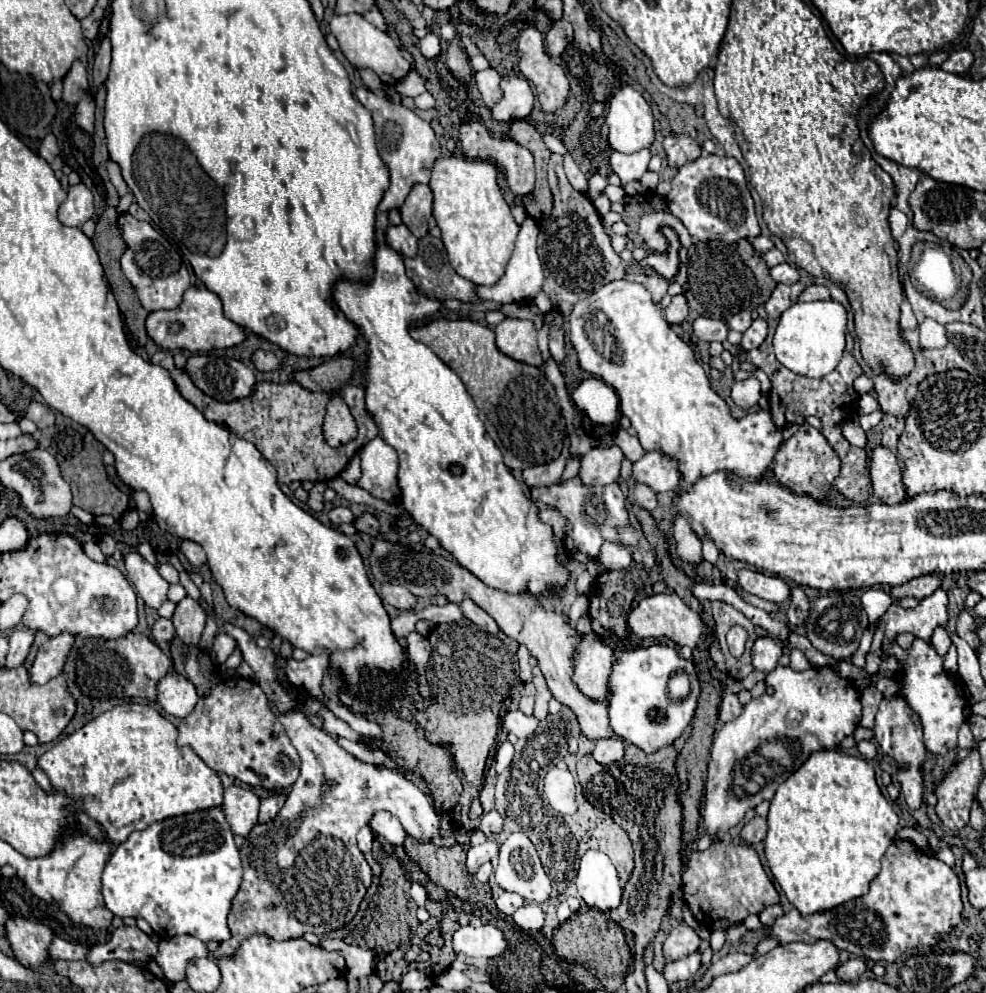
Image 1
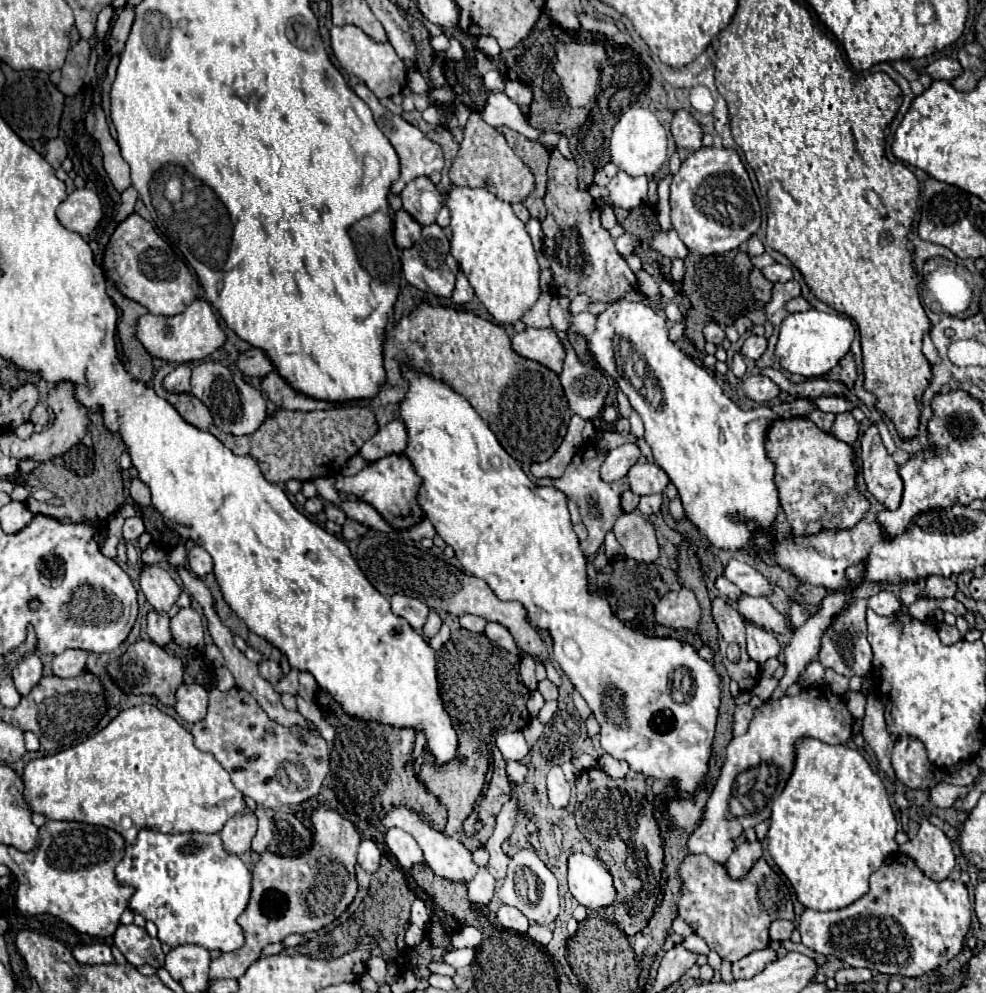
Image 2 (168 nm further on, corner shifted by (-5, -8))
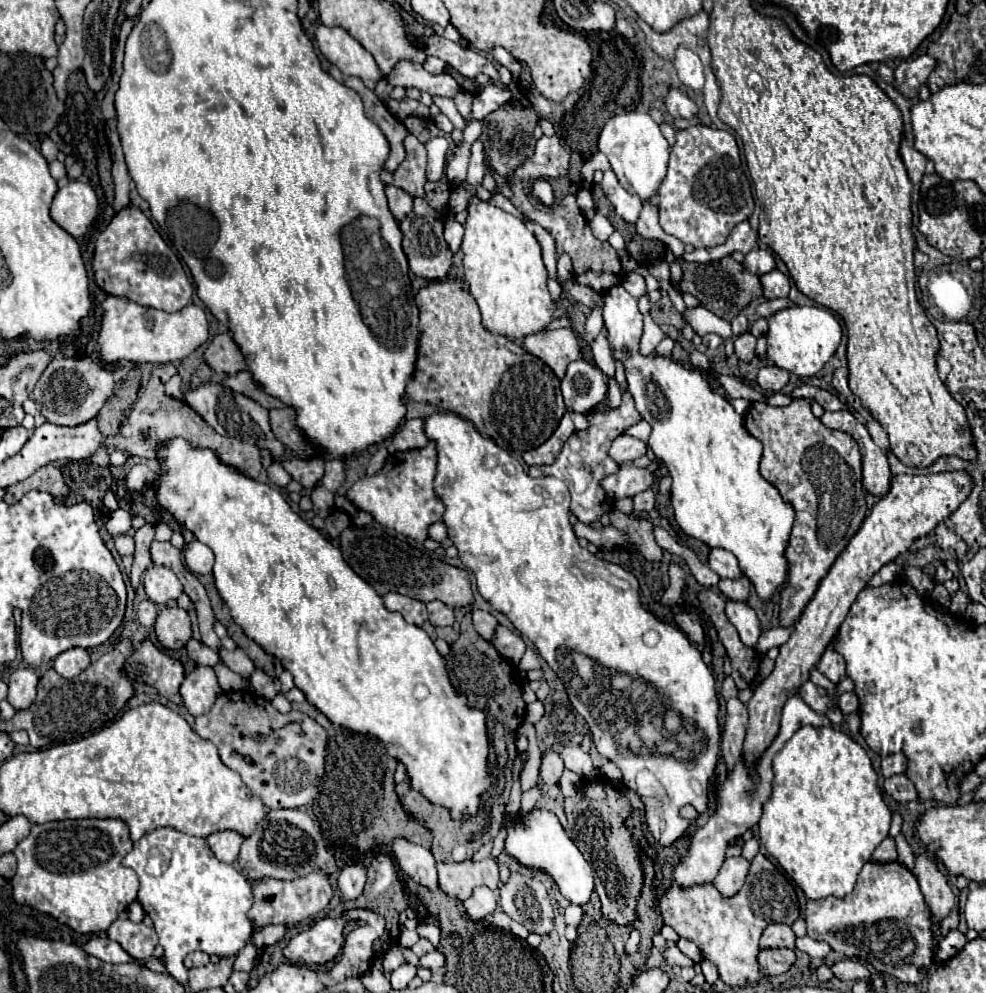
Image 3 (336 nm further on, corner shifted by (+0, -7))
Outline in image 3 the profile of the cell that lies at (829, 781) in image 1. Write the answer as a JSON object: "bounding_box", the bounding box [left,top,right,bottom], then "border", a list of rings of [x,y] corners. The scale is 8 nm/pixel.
{"bounding_box":[759,726,891,900],"border":[[[801,726],[773,758],[771,796],[763,804],[759,836],[765,850],[799,884],[809,900],[825,896],[843,898],[853,892],[857,876],[873,850],[887,838],[891,812],[877,786],[877,774],[867,752],[843,730],[833,726]]]}

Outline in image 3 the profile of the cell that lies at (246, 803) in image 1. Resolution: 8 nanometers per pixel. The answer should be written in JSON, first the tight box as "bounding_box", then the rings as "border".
{"bounding_box":[207,830,243,864],"border":[[[231,830],[215,832],[215,834],[207,836],[207,844],[209,844],[211,852],[215,854],[217,860],[221,860],[225,864],[233,864],[237,860],[241,842],[243,842],[243,836],[239,836],[237,832],[231,832]]]}

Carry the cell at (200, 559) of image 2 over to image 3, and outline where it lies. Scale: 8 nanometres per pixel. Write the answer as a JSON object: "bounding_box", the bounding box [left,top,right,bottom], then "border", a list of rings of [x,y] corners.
{"bounding_box":[183,540,215,574],"border":[[[193,540],[193,542],[189,542],[185,546],[183,554],[185,554],[185,564],[187,564],[187,568],[191,572],[195,572],[195,574],[211,574],[215,556],[213,556],[209,546],[201,544],[199,540]]]}

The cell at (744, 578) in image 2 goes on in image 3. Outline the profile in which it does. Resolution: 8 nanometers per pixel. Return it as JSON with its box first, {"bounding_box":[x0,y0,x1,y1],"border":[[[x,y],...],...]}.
{"bounding_box":[709,548,741,580],"border":[[[711,548],[711,552],[709,552],[709,568],[713,572],[717,572],[721,578],[735,580],[735,578],[741,576],[737,558],[729,550],[723,550],[723,548]]]}

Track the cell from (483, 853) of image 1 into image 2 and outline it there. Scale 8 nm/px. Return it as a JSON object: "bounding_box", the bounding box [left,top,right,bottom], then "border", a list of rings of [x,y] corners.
{"bounding_box":[468,867,494,905],"border":[[[480,867],[478,873],[474,875],[472,883],[468,883],[468,897],[472,903],[480,903],[480,905],[488,905],[492,895],[494,895],[494,877],[490,875],[488,867]]]}

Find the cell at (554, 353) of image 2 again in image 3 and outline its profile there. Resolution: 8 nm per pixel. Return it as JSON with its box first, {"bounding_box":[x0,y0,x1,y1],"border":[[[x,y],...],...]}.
{"bounding_box":[525,328,581,378],"border":[[[571,328],[543,330],[541,334],[531,334],[525,340],[525,350],[541,358],[557,378],[565,376],[567,364],[581,358],[581,346]]]}

